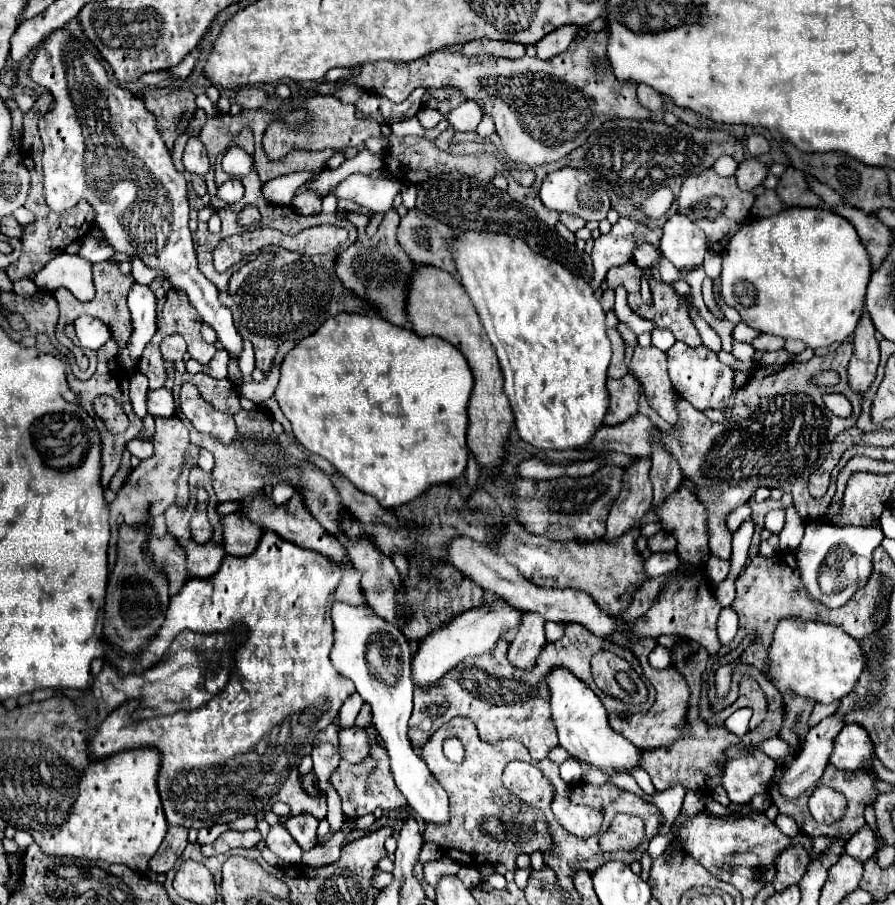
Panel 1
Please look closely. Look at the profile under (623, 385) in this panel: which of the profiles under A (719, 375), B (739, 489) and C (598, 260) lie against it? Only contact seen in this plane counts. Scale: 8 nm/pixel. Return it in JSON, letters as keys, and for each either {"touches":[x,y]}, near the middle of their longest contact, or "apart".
{"A":"apart","B":{"touches":[620,423]},"C":"apart"}

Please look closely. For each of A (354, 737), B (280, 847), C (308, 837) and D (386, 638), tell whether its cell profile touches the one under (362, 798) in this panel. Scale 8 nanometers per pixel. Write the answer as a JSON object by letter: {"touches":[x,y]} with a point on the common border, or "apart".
{"A":{"touches":[365,758]},"B":"apart","C":"apart","D":{"touches":[396,784]}}

